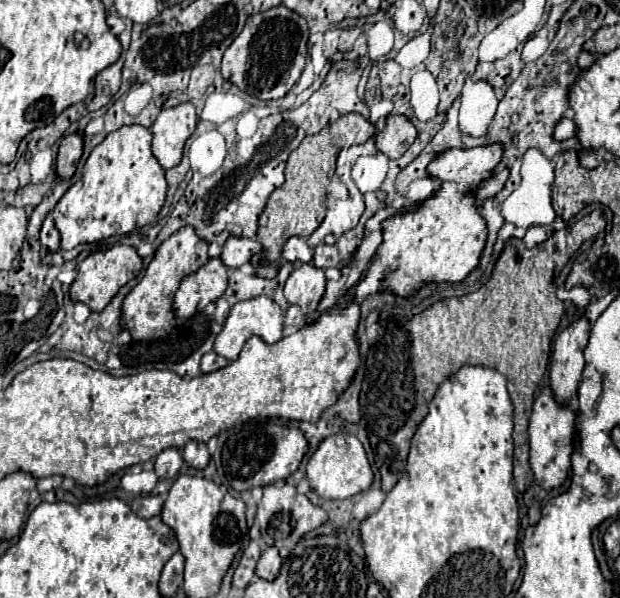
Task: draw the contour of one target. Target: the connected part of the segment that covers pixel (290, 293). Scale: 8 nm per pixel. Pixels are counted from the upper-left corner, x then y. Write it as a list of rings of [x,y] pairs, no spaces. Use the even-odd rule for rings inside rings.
[[[303,263],[293,269],[285,283],[285,299],[289,305],[299,305],[305,315],[317,311],[319,301],[325,295],[325,275],[311,263]]]

